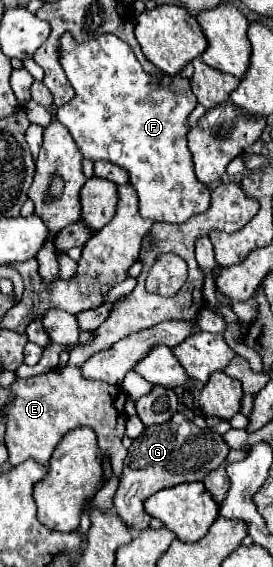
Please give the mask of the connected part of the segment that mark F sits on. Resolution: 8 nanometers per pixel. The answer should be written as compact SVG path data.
M64 34L60 40L60 52L62 68L72 88L76 90L76 96L56 110L56 118L70 130L82 156L94 162L108 160L128 172L130 184L140 198L142 218L150 218L154 222L182 224L194 214L206 212L206 208L210 206L210 190L208 186L202 186L194 176L194 164L190 148L186 144L188 116L198 104L190 88L190 80L182 78L180 74L170 76L162 72L150 76L142 70L128 44L118 40L114 34L106 34L84 44L76 44L70 34Z

